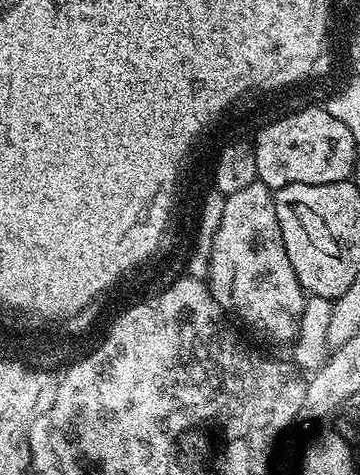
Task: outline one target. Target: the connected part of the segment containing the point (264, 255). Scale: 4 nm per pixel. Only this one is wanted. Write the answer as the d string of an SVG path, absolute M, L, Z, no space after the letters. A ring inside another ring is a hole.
M257 180L246 188L227 195L216 234L220 237L220 299L216 303L229 315L237 314L246 325L253 326L280 342L287 338L288 341L295 339L304 311L306 291L300 287L298 276L290 264L290 256L286 256L273 191Z

